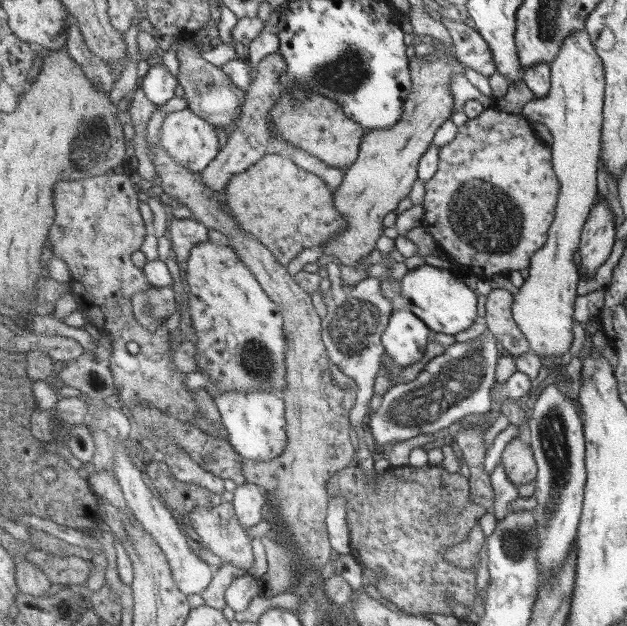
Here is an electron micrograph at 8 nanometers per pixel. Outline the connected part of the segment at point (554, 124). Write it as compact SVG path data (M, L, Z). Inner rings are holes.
M579 29L563 43L559 56L551 64L551 90L543 98L529 101L523 107L522 115L528 117L533 123L544 124L553 136L553 161L556 175L561 185L557 216L551 225L547 244L532 256L532 267L524 280L519 292L515 294L513 312L516 321L522 328L524 335L531 341L531 351L539 358L544 356L562 356L574 341L574 305L578 299L578 281L581 273L576 266L576 253L582 242L582 235L591 217L592 206L599 197L599 167L603 155L603 125L605 92L607 77L603 59L592 43L590 34L585 29Z

